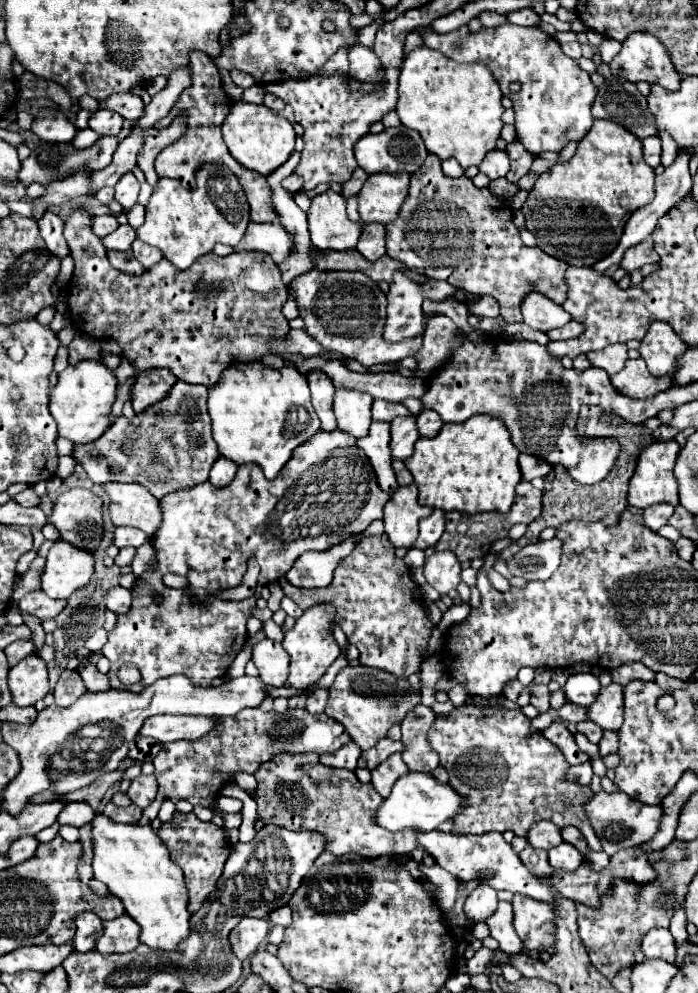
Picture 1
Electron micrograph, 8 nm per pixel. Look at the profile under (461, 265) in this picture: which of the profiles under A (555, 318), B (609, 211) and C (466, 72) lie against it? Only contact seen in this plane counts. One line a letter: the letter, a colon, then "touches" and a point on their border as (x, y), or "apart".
A: touches (540, 293)
B: touches (551, 255)
C: touches (435, 155)

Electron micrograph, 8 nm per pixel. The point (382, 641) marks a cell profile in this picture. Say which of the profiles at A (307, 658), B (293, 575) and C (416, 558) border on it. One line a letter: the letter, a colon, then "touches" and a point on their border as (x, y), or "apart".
A: touches (324, 603)
B: touches (324, 586)
C: touches (406, 565)

